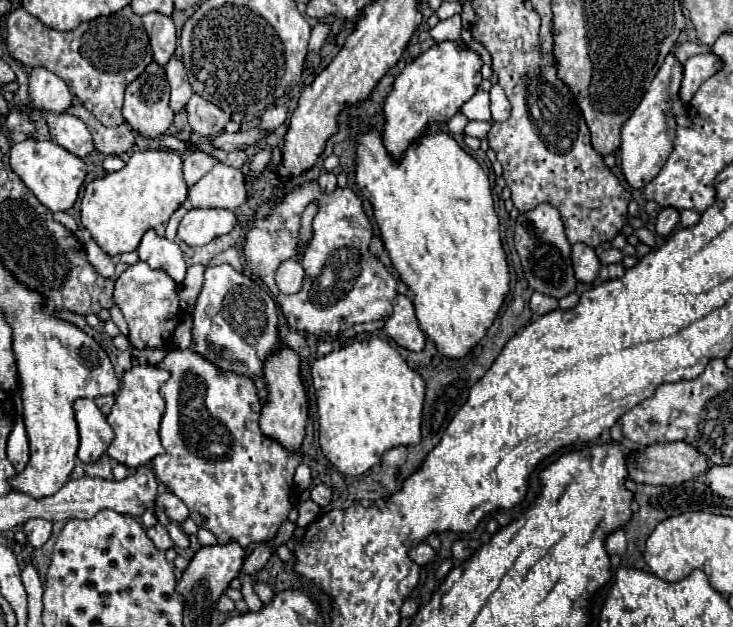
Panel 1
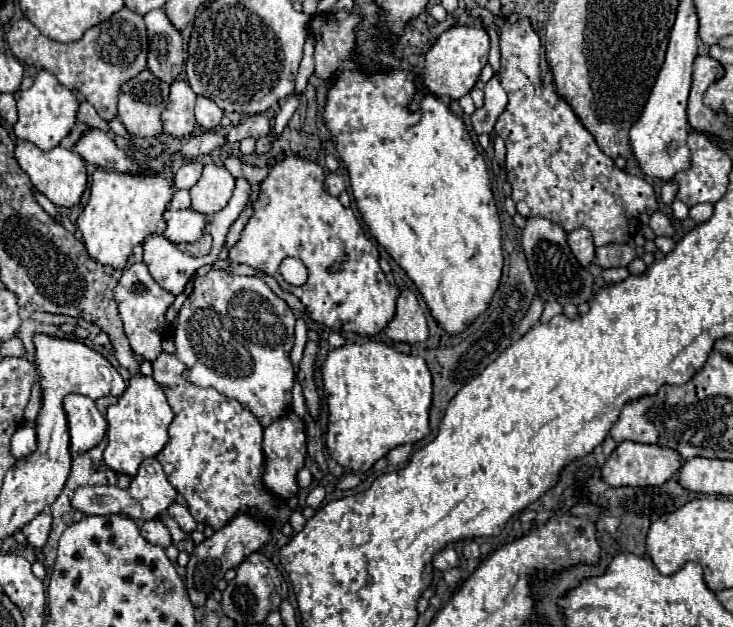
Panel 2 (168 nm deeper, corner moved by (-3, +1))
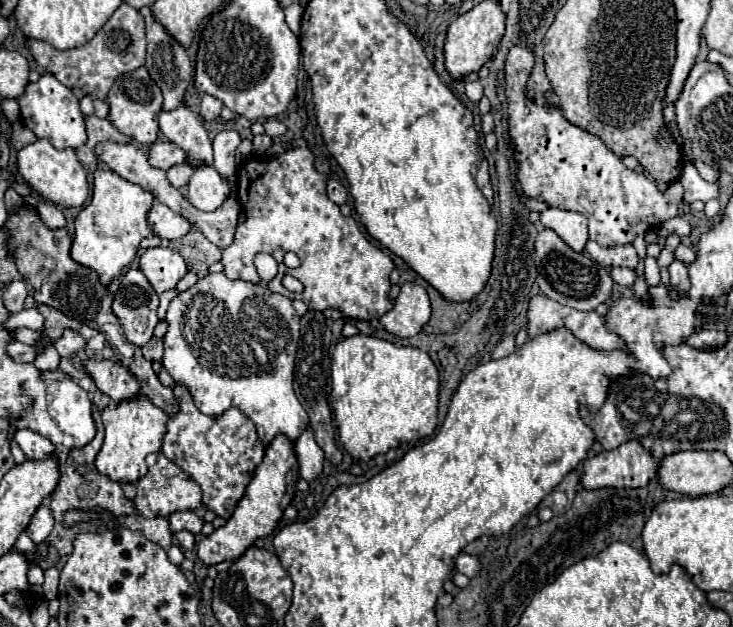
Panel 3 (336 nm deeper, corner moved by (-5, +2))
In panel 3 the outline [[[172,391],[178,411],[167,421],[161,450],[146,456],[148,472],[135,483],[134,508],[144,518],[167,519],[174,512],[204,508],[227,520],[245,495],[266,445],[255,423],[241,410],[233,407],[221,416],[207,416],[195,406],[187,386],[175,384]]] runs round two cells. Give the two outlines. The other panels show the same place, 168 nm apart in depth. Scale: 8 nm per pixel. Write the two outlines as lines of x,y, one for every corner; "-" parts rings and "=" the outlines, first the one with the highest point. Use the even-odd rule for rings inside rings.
175,384
173,395
178,411
167,421
161,452
173,462
189,480
196,482
202,492
202,508
225,520
231,518
237,503
245,495
253,479
255,468
262,462
263,445
255,423
241,410
230,408
221,416
207,416
195,406
187,386
=
161,451
151,453
146,456
146,463
148,472
146,476
140,478
135,483
136,496
133,497
132,502
135,510
144,518
163,517
169,518
170,514
180,512
183,510
199,511
202,508
202,492
196,482
192,482
187,478
187,475
178,468
171,460
169,460

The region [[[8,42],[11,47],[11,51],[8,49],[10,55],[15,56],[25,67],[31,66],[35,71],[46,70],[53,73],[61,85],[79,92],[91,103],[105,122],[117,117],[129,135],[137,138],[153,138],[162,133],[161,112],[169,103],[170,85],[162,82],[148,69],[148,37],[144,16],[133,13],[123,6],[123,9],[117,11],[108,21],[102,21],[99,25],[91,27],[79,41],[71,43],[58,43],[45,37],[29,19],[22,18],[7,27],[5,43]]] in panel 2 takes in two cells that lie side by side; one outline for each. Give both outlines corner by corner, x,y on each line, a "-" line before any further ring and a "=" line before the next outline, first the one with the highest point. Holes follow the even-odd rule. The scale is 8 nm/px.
124,6
123,9
111,16
108,21
102,21
99,25
87,30
79,41
71,43
53,41
53,39
45,37
29,19
22,18
7,27
5,43
8,42
9,47
11,47
11,51
8,49
10,55
15,56
25,67
31,66
35,71
46,70
53,73
53,75
57,76
57,80
61,85
72,91
79,92
86,101
91,103
97,114
105,122
117,116
118,93
121,85
144,71
145,68
148,68
148,37
146,35
144,16
133,13
=
148,68
141,71
119,88
117,118
125,126
129,135
140,138
153,138
162,133
161,112
169,103
170,85
158,79

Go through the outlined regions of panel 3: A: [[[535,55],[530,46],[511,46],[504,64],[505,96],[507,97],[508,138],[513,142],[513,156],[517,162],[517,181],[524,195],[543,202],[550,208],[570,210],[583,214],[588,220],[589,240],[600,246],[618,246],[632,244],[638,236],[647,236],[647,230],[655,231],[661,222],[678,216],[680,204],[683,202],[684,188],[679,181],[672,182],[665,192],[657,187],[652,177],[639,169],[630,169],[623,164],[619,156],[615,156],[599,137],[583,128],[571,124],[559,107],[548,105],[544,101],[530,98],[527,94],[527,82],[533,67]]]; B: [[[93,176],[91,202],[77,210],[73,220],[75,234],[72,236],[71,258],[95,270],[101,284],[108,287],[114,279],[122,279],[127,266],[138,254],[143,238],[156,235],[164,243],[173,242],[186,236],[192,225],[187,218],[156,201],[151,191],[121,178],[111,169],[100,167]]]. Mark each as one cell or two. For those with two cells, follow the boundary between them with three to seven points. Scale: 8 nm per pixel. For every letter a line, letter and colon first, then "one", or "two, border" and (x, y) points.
A: one
B: two, border (156, 201), (148, 211), (148, 223), (152, 227), (154, 234)

